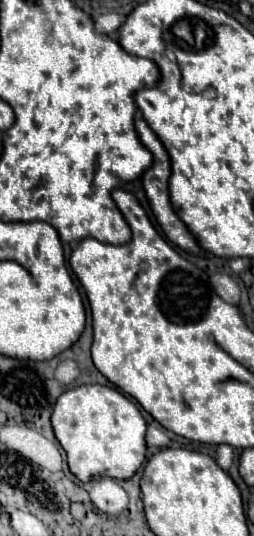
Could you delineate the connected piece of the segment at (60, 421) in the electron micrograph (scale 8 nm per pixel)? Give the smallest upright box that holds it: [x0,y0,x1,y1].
[52,384,146,482]

